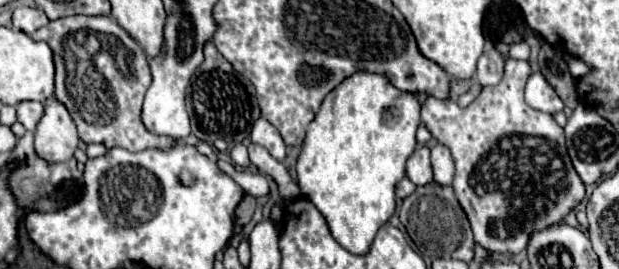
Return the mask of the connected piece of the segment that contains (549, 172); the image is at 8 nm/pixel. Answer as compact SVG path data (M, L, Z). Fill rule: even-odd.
M507 59L503 79L497 85L483 87L479 97L469 107L461 109L455 101L441 101L435 97L429 97L421 107L421 123L439 143L451 149L457 167L453 179L455 195L471 221L475 243L483 245L489 253L523 251L527 247L527 239L531 239L531 231L541 231L543 227L561 223L585 197L585 185L567 155L563 129L549 113L531 109L523 99L523 89L529 75L531 67L527 61ZM511 205L519 207L519 217L509 217Z

